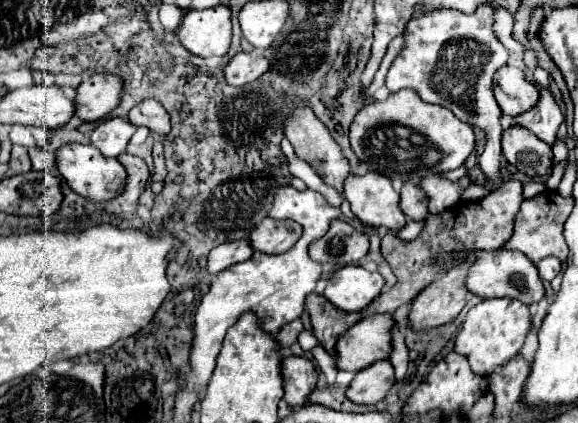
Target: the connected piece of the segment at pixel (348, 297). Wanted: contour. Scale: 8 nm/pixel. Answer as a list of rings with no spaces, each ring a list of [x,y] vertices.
[[[346,265],[330,275],[324,297],[342,311],[360,311],[380,295],[382,287],[384,287],[384,277],[378,271],[370,273],[358,265]]]

